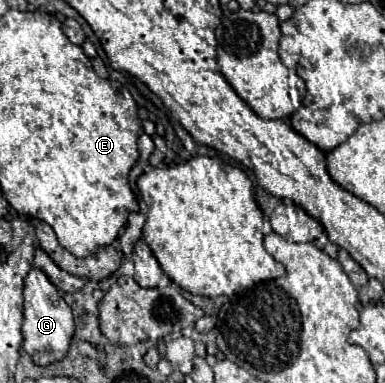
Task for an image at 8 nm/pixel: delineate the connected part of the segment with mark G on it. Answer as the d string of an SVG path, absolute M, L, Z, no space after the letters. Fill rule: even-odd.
M32 269L24 279L24 323L22 323L22 349L38 365L48 365L64 357L74 333L72 309L58 295L50 279L40 271Z

